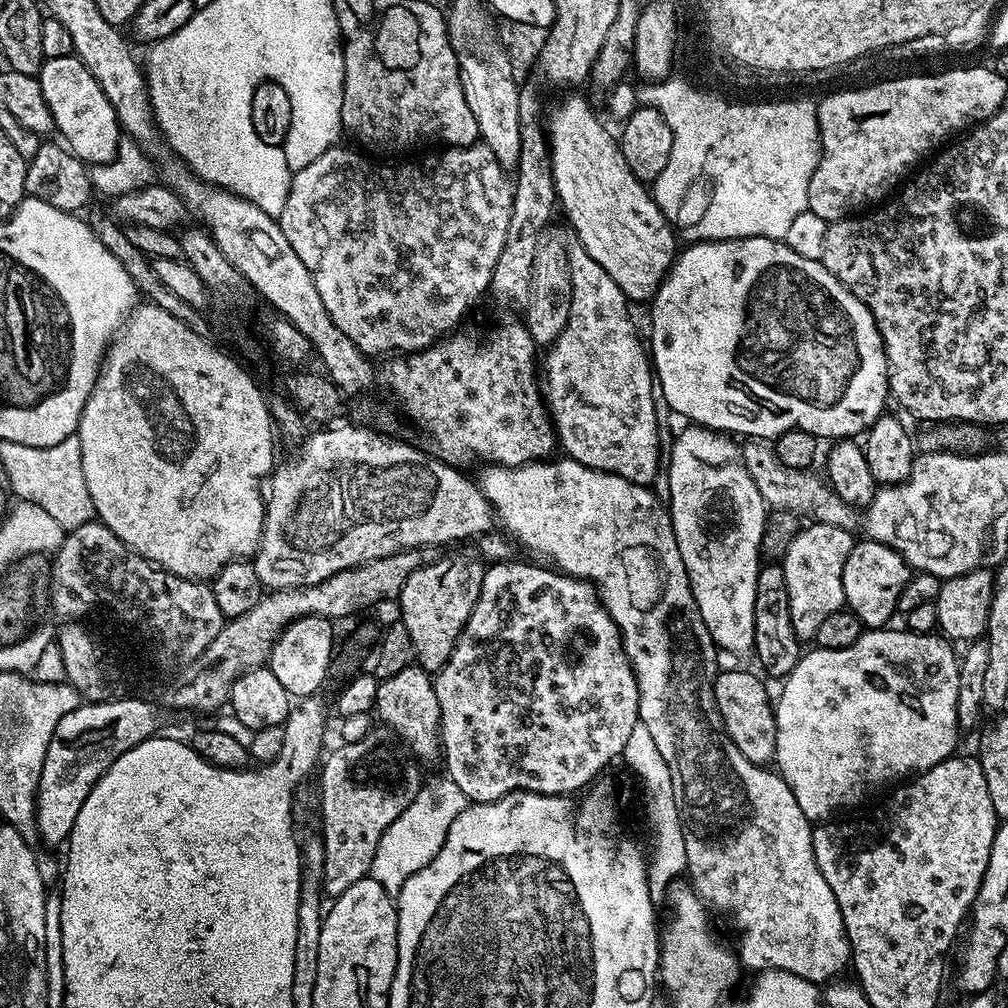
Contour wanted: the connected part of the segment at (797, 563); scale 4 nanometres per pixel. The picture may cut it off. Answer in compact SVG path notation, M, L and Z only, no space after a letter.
M815 522L807 526L809 528L801 527L797 531L782 557L786 594L790 598L790 622L794 626L794 634L802 642L815 641L822 621L845 607L842 566L846 566L846 558L850 558L854 543L853 533L842 526Z

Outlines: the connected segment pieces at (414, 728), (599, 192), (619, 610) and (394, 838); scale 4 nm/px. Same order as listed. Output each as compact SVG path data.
M413 666L406 670L398 670L398 674L381 680L374 712L389 724L387 727L394 733L395 739L417 761L432 760L435 756L437 759L441 755L438 694L433 677L423 668Z
M576 94L565 95L568 97L553 112L551 109L546 120L556 199L562 209L562 216L564 212L568 219L567 227L576 231L575 239L586 250L586 254L590 254L590 258L594 258L594 262L598 262L598 266L602 266L602 270L606 270L606 274L618 282L618 290L622 290L629 301L651 301L664 283L664 275L671 269L673 260L677 259L678 233L672 221L657 206L645 181L638 179L634 170L626 166L626 158L617 137L604 129L603 122L592 113L591 106L582 97L572 95Z
M571 458L556 459L533 460L531 464L519 464L513 468L507 468L501 464L489 464L481 467L480 478L478 477L480 492L488 500L488 505L492 508L499 527L519 547L521 544L532 555L529 557L551 566L555 571L563 572L566 576L577 576L579 580L588 581L595 588L596 595L600 597L604 609L615 622L616 628L620 632L620 640L624 643L624 653L628 655L628 660L632 663L633 670L636 671L638 706L640 707L639 721L645 723L647 729L650 730L660 758L664 759L666 766L669 767L674 804L678 808L678 818L681 819L682 834L686 844L687 879L699 894L700 899L713 913L725 912L726 915L732 916L733 922L736 923L734 951L745 969L777 968L778 970L786 970L790 974L798 974L798 978L806 978L811 984L817 986L843 977L845 975L843 972L849 971L852 963L852 943L848 941L848 935L844 929L844 919L842 918L842 910L838 906L838 898L834 898L834 890L830 890L830 882L826 882L826 878L822 878L822 870L818 870L818 862L814 858L813 821L808 820L806 814L802 814L802 806L798 806L798 798L794 798L790 786L783 778L767 767L750 762L750 758L746 758L746 754L742 754L742 750L738 750L738 746L728 737L727 732L721 730L724 723L718 714L718 706L714 702L714 690L712 689L718 671L718 665L716 665L718 647L702 620L697 602L694 602L694 594L688 581L688 571L682 562L682 554L678 550L678 542L672 529L671 511L665 507L662 500L662 505L660 505L660 500L651 492L653 490L651 487L635 484L609 472L599 472L596 468L588 468Z
M441 778L441 780L433 782L432 788L421 787L420 793L415 797L413 803L406 806L406 810L402 810L402 814L398 814L398 818L394 818L394 822L390 822L389 828L382 834L382 838L378 842L378 850L374 850L375 862L372 863L371 875L379 884L383 884L384 889L390 894L399 893L406 878L410 878L410 874L416 874L418 870L422 870L422 866L429 864L438 854L438 850L442 850L442 842L446 842L448 827L452 825L454 818L458 818L458 814L462 814L465 806L466 801L462 790L458 790L452 780Z

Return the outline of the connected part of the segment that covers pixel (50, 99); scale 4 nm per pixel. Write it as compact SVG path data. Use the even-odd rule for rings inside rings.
M74 54L62 55L60 58L44 60L36 77L39 85L42 86L42 96L46 99L51 116L55 120L57 133L62 134L61 139L68 145L69 151L75 153L89 165L108 164L112 161L119 152L122 129L117 122L116 111L110 105L109 99L103 94L102 88L98 86L97 80L90 74L85 64Z

